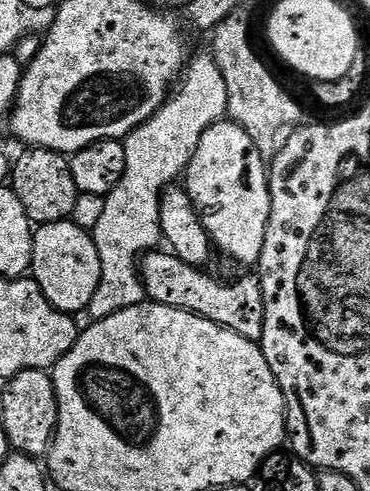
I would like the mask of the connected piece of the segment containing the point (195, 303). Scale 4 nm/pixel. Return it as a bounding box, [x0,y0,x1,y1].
[139,251,263,342]

